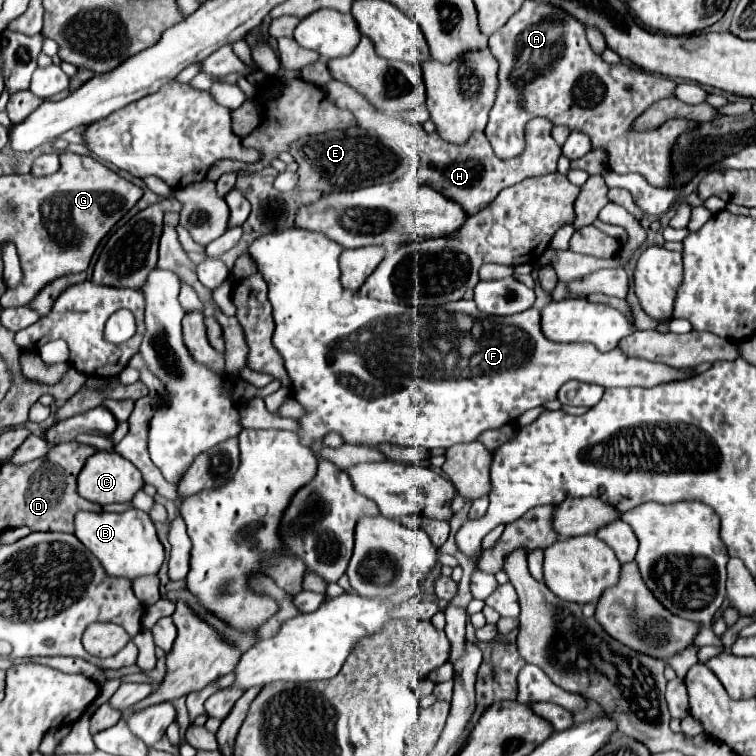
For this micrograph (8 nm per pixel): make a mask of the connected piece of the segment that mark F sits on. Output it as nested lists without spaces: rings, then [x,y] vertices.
[[[298,227],[286,229],[286,231],[282,231],[282,233],[270,233],[270,235],[264,235],[264,237],[256,239],[256,241],[250,245],[250,249],[248,249],[248,253],[252,255],[252,259],[258,263],[258,269],[260,269],[260,273],[262,273],[264,281],[268,283],[268,299],[270,299],[270,303],[272,303],[272,315],[274,315],[274,323],[276,323],[276,329],[274,329],[274,335],[272,335],[272,345],[276,347],[276,351],[280,353],[280,357],[284,359],[284,367],[286,367],[286,371],[288,371],[288,375],[290,375],[290,379],[292,379],[292,391],[294,391],[296,401],[308,411],[308,415],[300,419],[300,431],[298,431],[298,435],[300,435],[302,445],[310,445],[312,441],[322,439],[328,431],[338,431],[338,433],[342,435],[344,443],[352,443],[352,445],[358,445],[358,443],[374,443],[374,445],[376,445],[376,443],[392,443],[392,445],[408,445],[408,447],[424,447],[424,449],[434,449],[434,447],[444,447],[444,449],[446,449],[446,447],[456,445],[456,443],[470,443],[470,441],[478,439],[480,433],[484,433],[484,431],[488,431],[488,429],[498,429],[498,427],[502,427],[502,425],[506,425],[506,423],[516,423],[518,417],[520,417],[522,413],[526,413],[528,409],[534,409],[534,407],[540,407],[540,405],[544,405],[544,403],[548,403],[548,401],[558,399],[558,389],[560,389],[566,381],[570,381],[570,379],[578,379],[578,381],[584,381],[584,383],[596,383],[596,385],[600,385],[600,387],[636,387],[636,385],[638,385],[638,387],[654,387],[654,385],[658,385],[658,383],[676,381],[676,379],[686,379],[686,377],[692,375],[690,369],[672,369],[672,367],[668,367],[668,365],[660,365],[660,363],[652,363],[652,361],[644,361],[644,359],[636,359],[636,357],[626,357],[620,349],[602,353],[602,351],[598,351],[594,345],[578,345],[578,343],[564,345],[564,343],[552,343],[552,341],[548,341],[548,339],[542,335],[542,331],[540,331],[540,311],[534,309],[534,307],[528,309],[528,311],[524,311],[524,313],[510,315],[510,317],[494,317],[494,315],[484,315],[484,313],[480,313],[478,307],[474,305],[474,301],[464,301],[464,299],[460,299],[460,301],[456,301],[456,303],[448,303],[448,305],[438,307],[438,311],[436,311],[436,321],[432,321],[432,317],[430,317],[430,321],[424,321],[422,325],[420,325],[420,323],[414,323],[414,317],[412,317],[414,311],[412,311],[410,307],[406,307],[406,313],[404,313],[404,307],[398,305],[398,303],[390,303],[390,305],[388,305],[386,301],[376,301],[376,299],[372,299],[372,297],[362,297],[358,291],[348,291],[348,289],[344,289],[344,287],[340,285],[340,267],[338,267],[338,265],[340,265],[338,259],[340,259],[340,253],[342,253],[342,251],[344,251],[342,245],[330,241],[330,239],[324,237],[322,233],[314,233],[314,231],[308,231],[308,229],[298,229]]]

